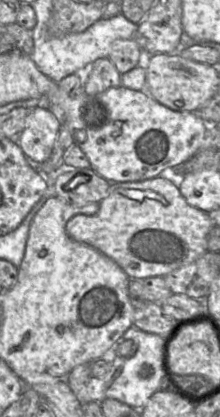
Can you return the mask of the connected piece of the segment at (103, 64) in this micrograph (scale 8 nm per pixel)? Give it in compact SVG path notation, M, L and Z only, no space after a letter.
M99 58L78 72L84 93L94 95L121 86L121 74L109 58Z

